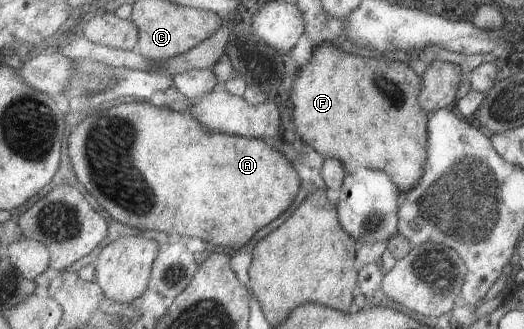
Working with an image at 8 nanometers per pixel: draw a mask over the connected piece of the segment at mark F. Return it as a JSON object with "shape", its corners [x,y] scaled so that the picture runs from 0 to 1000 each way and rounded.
{"shape":[[[618,128],[595,152],[594,176],[573,207],[555,271],[567,404],[578,435],[603,450],[618,477],[649,483],[660,502],[660,526],[672,526],[679,508],[735,520],[771,587],[805,532],[813,477],[817,343],[796,310],[802,255],[802,228],[777,191],[733,167],[670,164],[637,128]]]}

